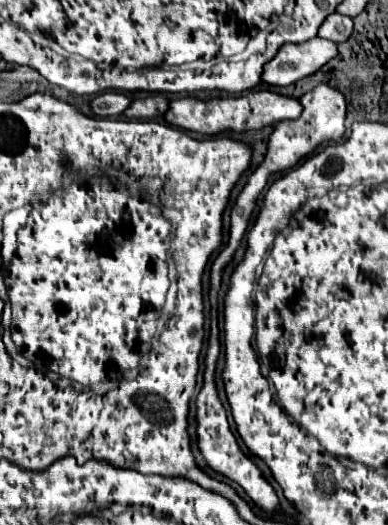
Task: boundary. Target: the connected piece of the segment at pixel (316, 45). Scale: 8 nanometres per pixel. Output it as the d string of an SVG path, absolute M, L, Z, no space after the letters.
M309 39L307 43L289 43L263 67L263 83L287 87L337 57L337 45L329 39Z

